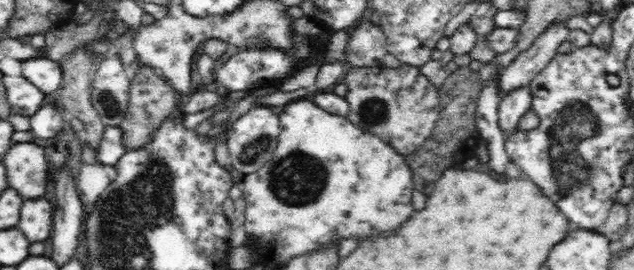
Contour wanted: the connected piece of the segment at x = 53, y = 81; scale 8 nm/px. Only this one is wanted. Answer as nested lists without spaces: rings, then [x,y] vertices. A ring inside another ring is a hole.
[[[46,57],[22,61],[21,75],[47,95],[62,87],[63,73],[61,64]]]

